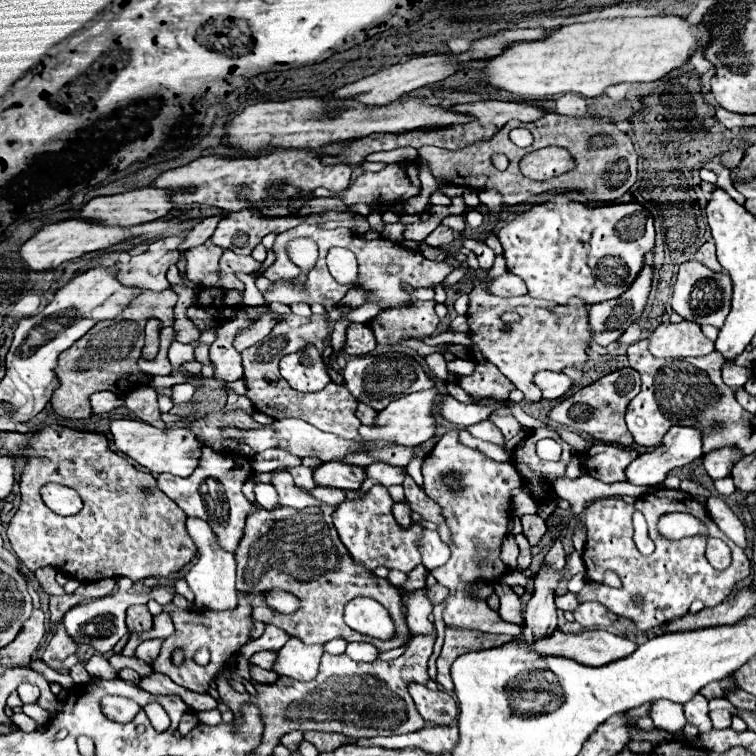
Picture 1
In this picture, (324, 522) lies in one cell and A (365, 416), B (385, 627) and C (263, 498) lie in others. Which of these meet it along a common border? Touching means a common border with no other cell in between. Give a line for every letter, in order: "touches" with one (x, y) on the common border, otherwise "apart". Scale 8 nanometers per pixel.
A: apart
B: touches (372, 599)
C: touches (265, 508)

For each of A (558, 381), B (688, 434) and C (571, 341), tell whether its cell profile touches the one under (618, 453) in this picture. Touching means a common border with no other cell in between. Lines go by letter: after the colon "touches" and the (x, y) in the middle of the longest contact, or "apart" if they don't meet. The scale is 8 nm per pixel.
A: apart
B: touches (627, 465)
C: apart

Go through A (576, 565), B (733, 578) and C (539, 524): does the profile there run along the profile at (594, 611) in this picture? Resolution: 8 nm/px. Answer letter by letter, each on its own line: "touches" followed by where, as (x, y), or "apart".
A: apart
B: touches (601, 604)
C: apart

